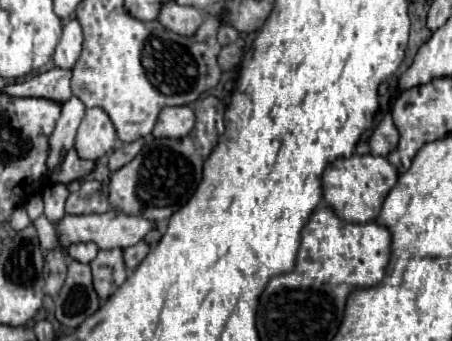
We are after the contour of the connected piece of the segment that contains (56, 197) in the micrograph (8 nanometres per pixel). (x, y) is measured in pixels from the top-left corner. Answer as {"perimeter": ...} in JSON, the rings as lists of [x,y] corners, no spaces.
{"perimeter":[[[50,185],[46,191],[44,191],[44,215],[56,223],[62,215],[64,215],[64,201],[68,197],[68,189],[66,185]]]}

